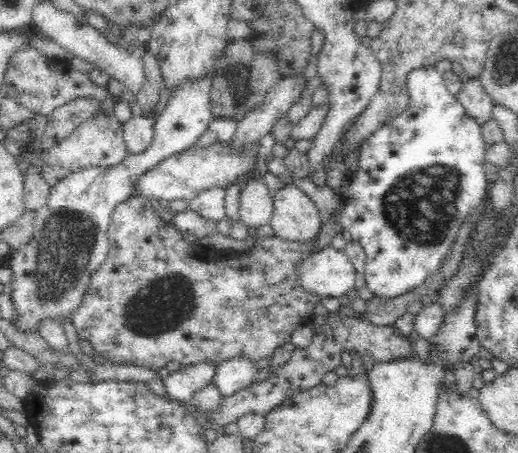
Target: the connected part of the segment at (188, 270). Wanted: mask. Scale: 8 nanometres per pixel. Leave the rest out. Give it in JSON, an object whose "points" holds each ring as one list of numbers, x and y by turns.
{"points":[[129,197,123,201,113,211,108,227,110,248,105,263,101,265,101,269,97,273,93,273,89,289,83,297,83,303,73,313,71,320,78,337,93,346,96,355,110,359,110,363,119,365,140,365,156,370,165,366,169,361,176,361,180,365,195,365,197,363,208,363,217,367,223,361,229,359,239,359,244,357,249,361,261,361,263,357,272,357,275,350,280,346,290,346,293,333,299,327,307,326,315,314,315,307,321,303,322,297,305,290,299,282,299,274,297,269,301,261,307,259,314,252,313,244,316,237,307,241,287,241,280,237,269,235,259,235,252,240,250,248,244,252,236,252,235,250,211,251,202,248,196,242,189,242,183,238,181,230,177,229,173,223,165,222,157,211,158,205,147,202,145,198]]}

